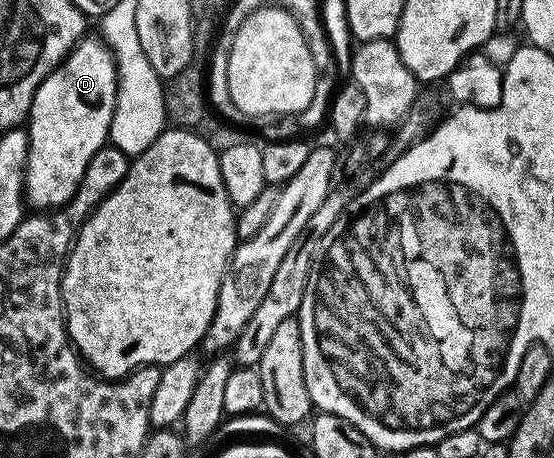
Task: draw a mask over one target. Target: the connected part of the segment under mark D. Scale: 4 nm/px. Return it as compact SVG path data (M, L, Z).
M87 35L74 46L74 50L63 59L40 83L30 104L28 132L28 163L26 164L26 191L24 200L34 211L58 211L70 204L72 195L88 171L88 163L96 151L107 144L110 124L118 98L118 69L114 66L114 54L98 35Z

